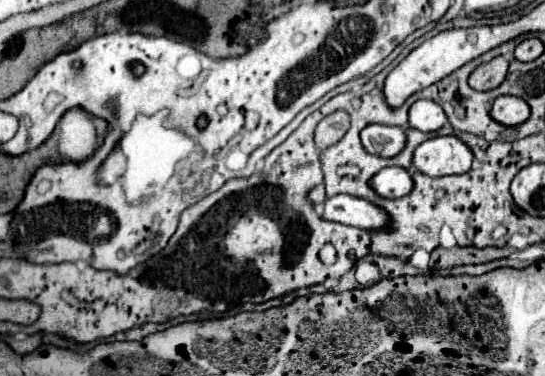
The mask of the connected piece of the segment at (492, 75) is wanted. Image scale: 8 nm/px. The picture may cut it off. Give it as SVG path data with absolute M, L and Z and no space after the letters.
M498 56L486 64L480 64L468 78L470 88L474 90L490 90L496 88L498 84L502 84L502 80L506 78L508 72L508 60L504 56Z

